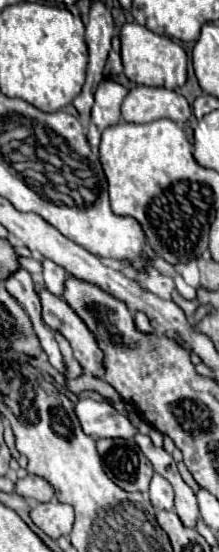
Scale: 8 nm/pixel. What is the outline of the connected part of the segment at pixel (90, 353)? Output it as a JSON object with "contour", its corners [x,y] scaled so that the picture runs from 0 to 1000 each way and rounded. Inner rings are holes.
{"contour":[[[215,524],[187,527],[187,549],[205,589],[297,607],[297,614],[333,629],[333,647],[370,658],[379,672],[434,683],[470,683],[470,639],[370,574],[352,574],[352,567],[279,538],[233,534]]]}

